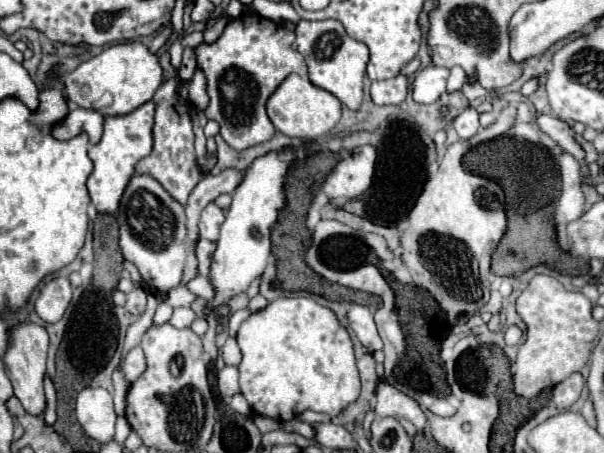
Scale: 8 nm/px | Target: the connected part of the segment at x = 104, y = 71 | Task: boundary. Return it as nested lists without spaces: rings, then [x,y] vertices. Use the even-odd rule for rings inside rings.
[[[125,43],[113,45],[99,55],[83,61],[75,71],[65,75],[65,95],[69,101],[77,103],[79,107],[97,110],[101,115],[127,115],[153,99],[155,91],[163,83],[163,73],[157,55],[149,53],[149,49],[139,43]]]

